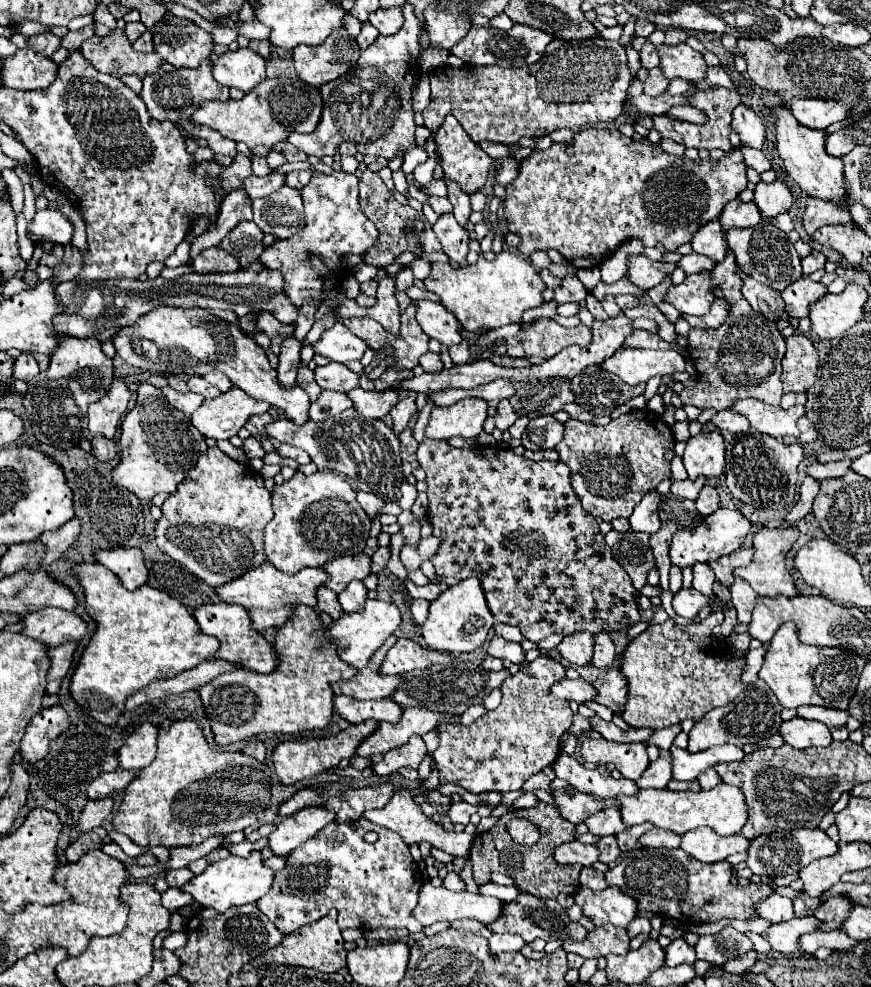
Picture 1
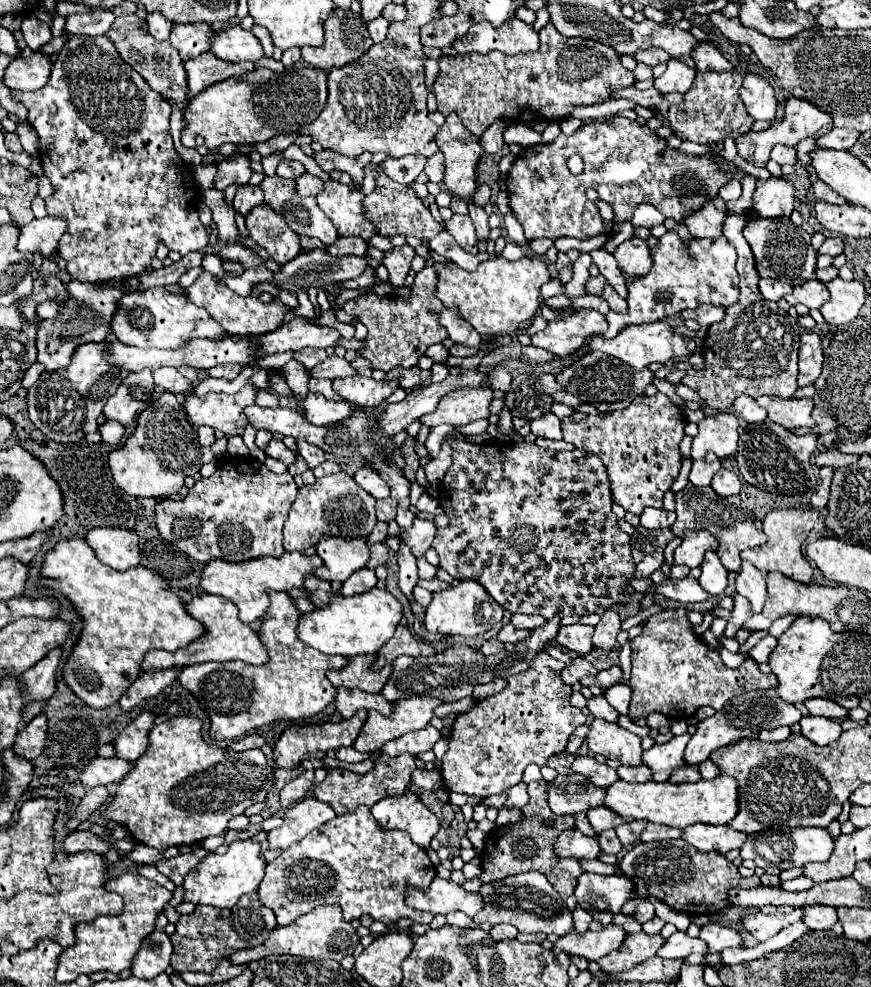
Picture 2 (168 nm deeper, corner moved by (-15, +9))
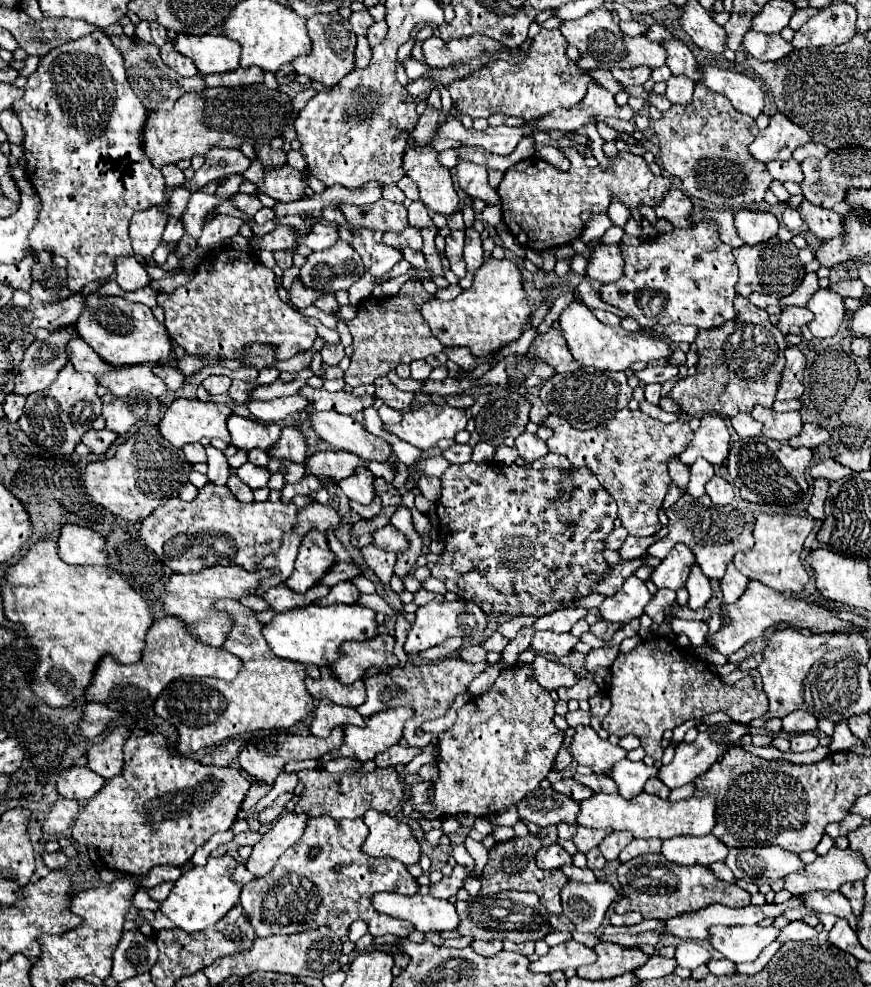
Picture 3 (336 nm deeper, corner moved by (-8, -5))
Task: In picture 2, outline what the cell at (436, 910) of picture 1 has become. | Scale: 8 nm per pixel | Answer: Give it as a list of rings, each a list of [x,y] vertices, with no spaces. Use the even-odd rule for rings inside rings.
[[[435,878],[427,890],[419,892],[411,888],[407,892],[407,904],[431,914],[449,914],[459,910],[473,918],[479,910],[483,910],[483,896],[479,896],[479,892],[467,892],[453,880]]]

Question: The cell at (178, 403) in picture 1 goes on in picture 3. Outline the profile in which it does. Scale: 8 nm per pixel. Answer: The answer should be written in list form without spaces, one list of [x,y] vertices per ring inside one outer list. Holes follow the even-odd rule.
[[[124,366],[124,368],[114,368],[106,376],[96,376],[98,384],[108,388],[114,396],[126,396],[130,390],[144,390],[150,392],[152,396],[160,398],[168,388],[166,384],[150,372],[148,366]]]

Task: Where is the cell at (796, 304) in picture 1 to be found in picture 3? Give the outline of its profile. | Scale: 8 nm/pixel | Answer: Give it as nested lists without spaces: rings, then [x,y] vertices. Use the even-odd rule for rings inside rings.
[[[790,306],[786,310],[782,310],[782,316],[778,320],[778,328],[780,330],[788,330],[790,326],[806,326],[812,320],[812,312],[808,308],[798,308],[798,306]]]

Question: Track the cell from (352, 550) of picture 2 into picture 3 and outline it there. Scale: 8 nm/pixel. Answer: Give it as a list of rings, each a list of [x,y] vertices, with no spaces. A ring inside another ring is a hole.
[[[308,530],[300,542],[294,572],[284,584],[294,592],[304,594],[318,584],[318,580],[330,570],[334,562],[336,558],[326,544],[326,536],[318,530]]]

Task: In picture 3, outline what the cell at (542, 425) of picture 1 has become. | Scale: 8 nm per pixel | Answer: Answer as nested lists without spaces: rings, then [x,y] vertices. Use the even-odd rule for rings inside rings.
[[[524,432],[516,438],[516,450],[520,454],[520,458],[526,462],[526,464],[532,464],[534,460],[542,458],[548,454],[548,446],[544,440],[540,440],[536,434],[530,434],[530,432]]]

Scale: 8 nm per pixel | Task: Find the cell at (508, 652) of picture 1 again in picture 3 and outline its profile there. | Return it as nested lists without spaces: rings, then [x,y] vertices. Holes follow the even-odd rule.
[[[494,632],[486,642],[482,642],[482,648],[484,648],[486,652],[498,652],[498,654],[500,654],[506,644],[508,644],[508,640],[506,640],[504,636],[500,636],[498,632]]]

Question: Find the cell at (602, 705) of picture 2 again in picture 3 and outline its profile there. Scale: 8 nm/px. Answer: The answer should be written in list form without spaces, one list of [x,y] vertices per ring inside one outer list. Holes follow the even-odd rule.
[[[584,710],[568,712],[568,714],[564,716],[564,720],[568,722],[570,728],[576,728],[578,724],[590,724],[590,712],[584,712]]]

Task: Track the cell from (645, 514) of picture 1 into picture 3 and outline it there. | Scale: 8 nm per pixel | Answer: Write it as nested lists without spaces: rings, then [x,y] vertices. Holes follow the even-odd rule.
[[[628,536],[624,540],[624,544],[618,548],[618,554],[620,554],[620,560],[634,560],[634,558],[640,558],[650,544],[654,544],[656,538],[650,536],[650,538],[636,538],[636,536]]]

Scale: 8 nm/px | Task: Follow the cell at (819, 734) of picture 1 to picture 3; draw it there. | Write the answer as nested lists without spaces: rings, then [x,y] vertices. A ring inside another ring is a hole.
[[[794,734],[790,738],[790,750],[792,752],[806,752],[814,750],[818,746],[818,738],[814,734]]]

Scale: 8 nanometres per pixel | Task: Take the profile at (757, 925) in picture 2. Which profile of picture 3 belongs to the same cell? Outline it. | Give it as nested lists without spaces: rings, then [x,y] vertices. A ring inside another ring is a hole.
[[[714,926],[708,940],[724,958],[740,964],[756,960],[778,934],[780,930],[774,926]]]

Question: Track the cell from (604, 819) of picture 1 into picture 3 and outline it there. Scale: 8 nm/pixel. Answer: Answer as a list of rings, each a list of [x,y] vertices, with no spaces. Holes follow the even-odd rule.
[[[578,826],[578,832],[576,832],[576,836],[572,838],[572,842],[576,844],[576,848],[578,848],[578,852],[580,854],[586,854],[588,850],[592,850],[592,848],[596,848],[600,842],[602,842],[602,838],[604,836],[608,836],[612,830],[592,830],[592,828],[584,828],[584,826]]]

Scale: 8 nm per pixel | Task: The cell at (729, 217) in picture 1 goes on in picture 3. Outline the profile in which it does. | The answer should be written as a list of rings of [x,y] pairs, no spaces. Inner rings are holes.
[[[736,296],[734,308],[736,322],[728,322],[718,330],[712,328],[698,332],[698,370],[694,376],[680,380],[668,394],[680,402],[682,412],[688,416],[702,418],[704,414],[718,414],[732,418],[740,412],[750,414],[758,404],[770,408],[774,402],[784,368],[786,338],[772,326],[772,322],[768,322],[768,314],[752,306],[748,298]]]

